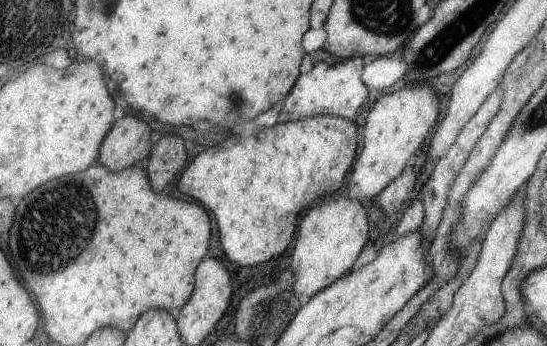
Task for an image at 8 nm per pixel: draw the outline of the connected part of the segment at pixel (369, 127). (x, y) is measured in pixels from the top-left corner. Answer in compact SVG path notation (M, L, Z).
M401 83L389 94L382 95L373 104L365 116L365 130L363 130L363 148L351 166L351 176L347 182L347 198L352 201L365 203L377 196L395 177L398 177L406 168L407 160L413 154L419 154L419 146L423 142L427 132L437 120L437 96L433 94L433 89L427 84L405 85Z

